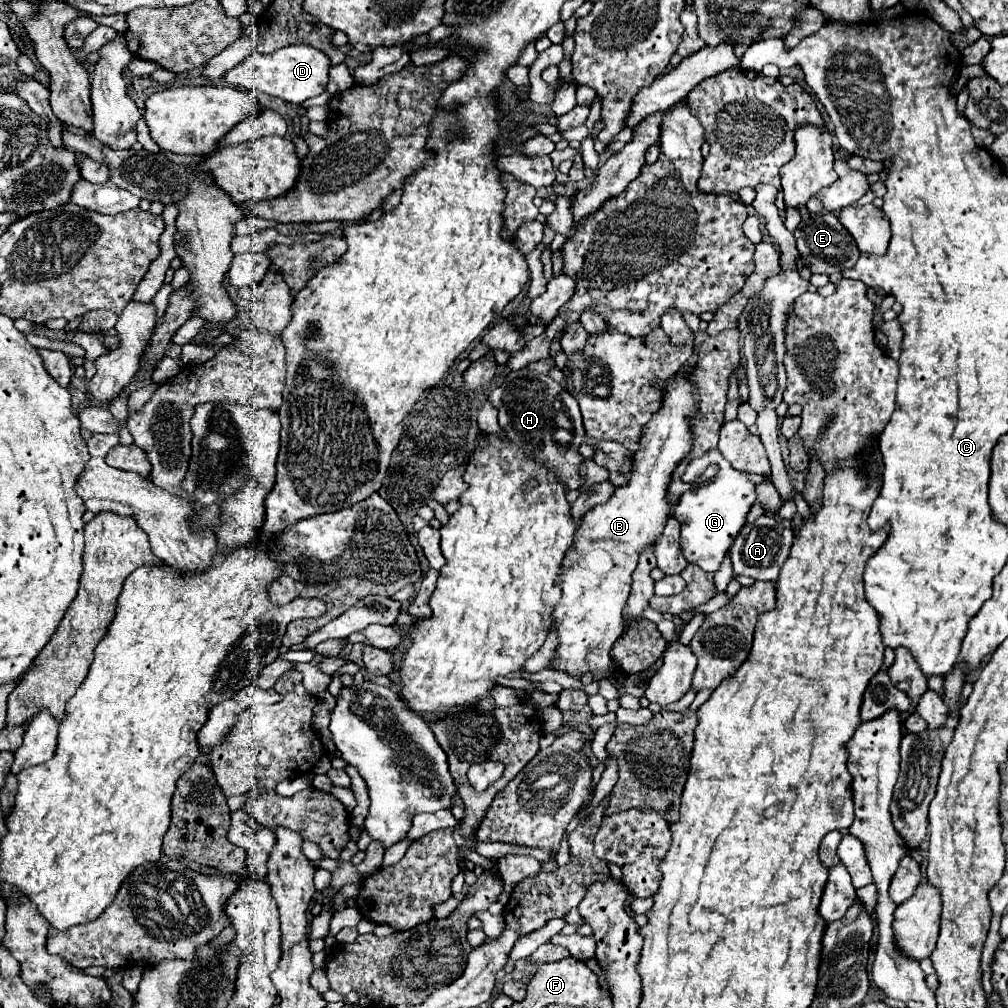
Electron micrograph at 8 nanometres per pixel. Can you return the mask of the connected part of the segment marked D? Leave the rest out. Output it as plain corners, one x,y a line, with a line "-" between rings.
286,45
274,53
252,53
242,59
236,67
224,73
224,79
232,85
248,87
252,91
262,91
280,97
288,103
302,105
306,99
320,95
328,83
330,57
310,45

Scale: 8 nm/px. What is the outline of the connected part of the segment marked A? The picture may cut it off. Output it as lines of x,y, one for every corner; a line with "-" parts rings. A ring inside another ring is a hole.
762,515
754,521
754,525
746,525
732,549
730,549
730,555
732,555
732,563
734,563
734,573
736,575
748,575
748,577
754,577
754,579
762,579
762,581
776,581
778,575
780,575
780,569
784,565
784,561
788,559
788,553
792,549
792,541
794,541
794,531
780,525
774,517
770,515

